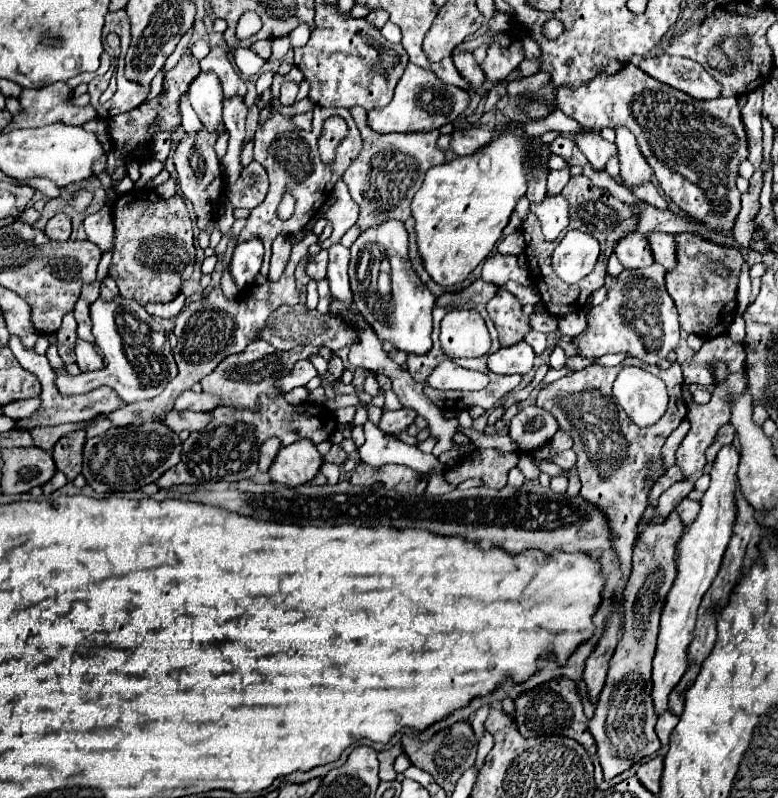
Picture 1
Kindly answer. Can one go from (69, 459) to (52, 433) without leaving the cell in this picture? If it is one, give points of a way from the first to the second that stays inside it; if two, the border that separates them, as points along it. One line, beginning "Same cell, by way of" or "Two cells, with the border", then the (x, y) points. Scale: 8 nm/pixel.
Two cells, with the border (51, 453), (60, 437), (78, 429), (86, 430)

